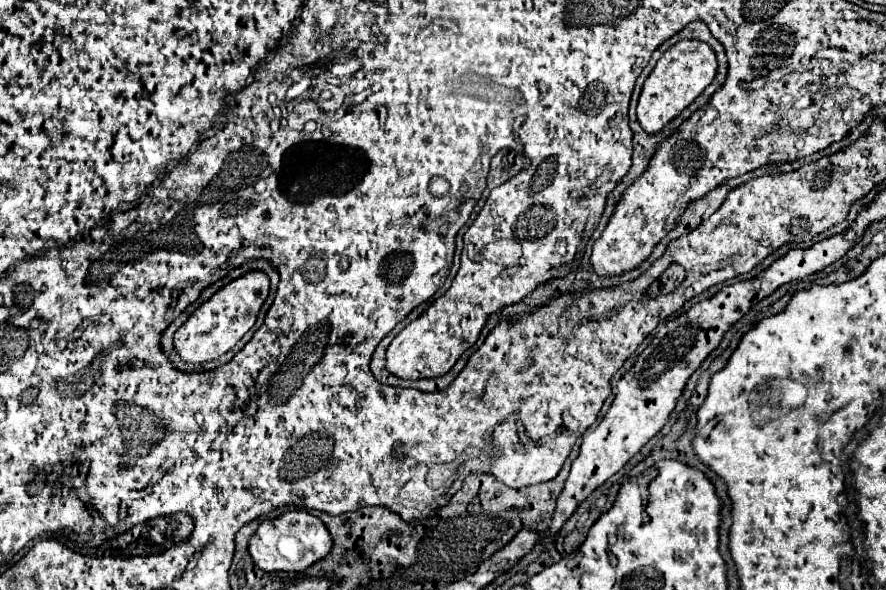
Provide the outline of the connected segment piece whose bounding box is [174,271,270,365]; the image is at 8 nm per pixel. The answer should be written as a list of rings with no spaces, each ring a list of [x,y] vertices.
[[[248,271],[242,277],[218,289],[174,333],[174,349],[178,357],[192,365],[202,365],[206,361],[214,361],[222,357],[254,325],[258,311],[268,297],[268,291],[270,291],[270,279],[264,271]]]

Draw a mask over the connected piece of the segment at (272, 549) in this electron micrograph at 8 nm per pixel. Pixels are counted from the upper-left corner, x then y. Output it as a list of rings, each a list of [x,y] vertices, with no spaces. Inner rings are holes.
[[[290,511],[276,519],[260,523],[256,535],[250,539],[248,551],[254,563],[264,571],[304,571],[332,549],[332,535],[324,523],[306,511]]]

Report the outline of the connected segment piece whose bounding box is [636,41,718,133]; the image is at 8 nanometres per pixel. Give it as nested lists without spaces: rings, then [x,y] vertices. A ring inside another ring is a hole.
[[[678,41],[672,45],[662,57],[658,59],[656,67],[648,75],[648,79],[642,85],[642,93],[638,99],[638,121],[648,133],[660,131],[670,119],[678,117],[684,107],[688,107],[702,91],[706,85],[716,75],[716,55],[710,49],[710,45],[702,41]]]

